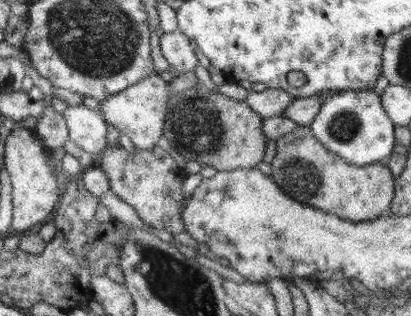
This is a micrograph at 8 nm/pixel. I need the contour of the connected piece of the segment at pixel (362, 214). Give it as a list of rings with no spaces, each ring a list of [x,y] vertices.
[[[300,126],[298,129],[286,133],[276,140],[276,155],[270,162],[273,174],[269,177],[276,181],[278,188],[289,197],[300,201],[300,203],[312,208],[324,210],[326,213],[344,218],[348,221],[368,221],[387,215],[392,201],[395,197],[395,178],[390,169],[383,163],[372,163],[370,165],[354,165],[344,161],[336,153],[328,151],[318,141],[309,126]]]

